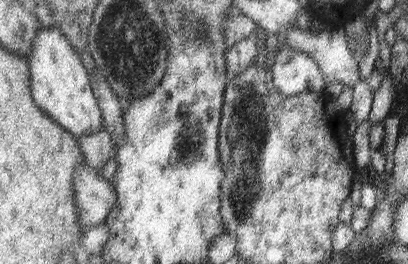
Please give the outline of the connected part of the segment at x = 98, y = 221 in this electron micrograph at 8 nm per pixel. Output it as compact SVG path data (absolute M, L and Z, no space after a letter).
M85 162L74 176L75 198L79 223L83 229L103 225L107 216L117 206L117 191L112 182L104 178L89 163Z

